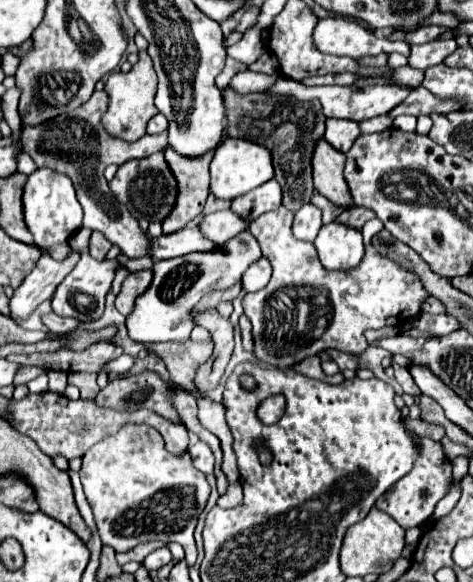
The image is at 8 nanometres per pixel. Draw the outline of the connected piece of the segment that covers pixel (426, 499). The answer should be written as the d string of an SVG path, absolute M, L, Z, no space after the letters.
M418 437L418 441L422 445L422 457L414 465L414 471L410 471L406 477L402 477L398 483L394 483L394 487L390 487L390 491L386 491L382 505L380 505L380 509L386 511L388 515L392 515L392 519L398 521L402 529L420 527L424 521L428 521L434 513L436 503L448 493L450 483L452 483L452 465L444 455L442 445L438 441L422 439L422 437Z

